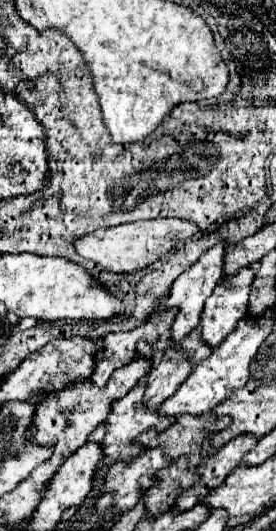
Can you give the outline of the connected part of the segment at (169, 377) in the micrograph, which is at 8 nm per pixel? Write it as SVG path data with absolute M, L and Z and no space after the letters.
M160 338L152 346L148 346L148 342L138 342L136 352L152 362L142 402L156 410L190 376L190 358L178 348L178 344L172 344L170 338Z

